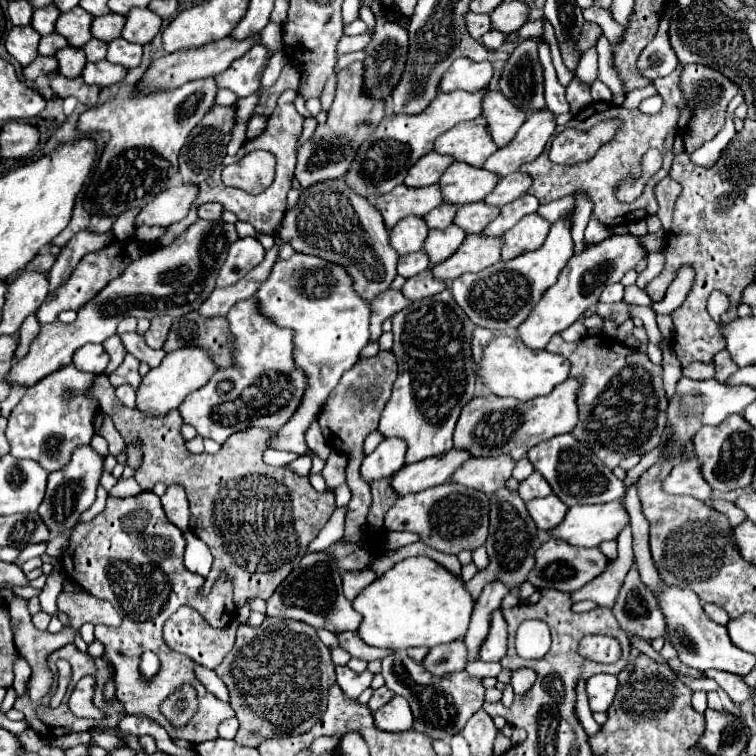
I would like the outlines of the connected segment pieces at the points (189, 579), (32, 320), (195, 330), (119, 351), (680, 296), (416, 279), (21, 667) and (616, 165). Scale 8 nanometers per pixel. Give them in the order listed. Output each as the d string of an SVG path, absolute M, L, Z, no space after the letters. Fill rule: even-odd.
M142 491L134 497L114 499L108 497L106 507L92 521L78 523L70 535L70 547L62 555L62 567L68 577L72 577L88 593L110 601L112 607L120 613L120 627L98 627L98 641L106 645L106 657L118 669L116 697L124 705L126 713L148 715L160 723L172 739L186 739L190 743L202 743L216 739L218 725L234 717L230 703L214 697L202 683L194 677L194 661L186 655L172 651L164 637L164 621L182 605L194 607L212 627L224 627L234 619L234 601L232 599L206 599L202 595L204 577L190 573L184 567L184 537L182 531L164 517L160 497L152 491ZM144 651L154 651L160 657L160 671L154 679L144 679L140 675L138 663ZM184 683L190 683L196 689L198 711L184 725L174 727L162 713L160 703L166 701L174 691Z
M36 315L28 316L20 328L20 343L26 345L29 343L30 347L32 339L34 339L34 335L38 335L38 331L40 331L40 323L38 323Z
M192 311L190 315L182 315L174 319L168 339L164 343L164 351L170 353L180 347L206 347L208 355L214 359L218 367L228 367L232 363L230 355L230 331L224 317L202 317Z
M118 335L106 339L102 345L104 345L106 353L110 355L110 363L108 363L108 369L106 369L106 375L110 375L110 373L122 363L122 359L124 359L124 355L126 355L126 349L124 349L124 345L120 343Z
M682 267L674 279L674 283L668 287L666 295L662 301L656 301L656 303L650 303L650 309L656 313L656 315L670 315L676 307L682 305L682 301L686 299L690 287L692 287L692 275L694 271L690 267Z
M430 269L406 279L406 283L402 285L402 295L406 295L406 299L410 301L418 301L418 299L426 299L430 295L436 295L440 291L444 291L448 285L442 283L442 281L436 281L432 275L430 275Z
M18 655L16 663L14 663L14 678L15 678L15 691L17 698L21 697L25 693L26 684L31 676L31 668L24 657Z
M682 65L670 73L668 77L660 77L654 81L658 93L664 97L664 107L660 113L656 115L646 115L639 109L625 109L621 106L616 106L614 103L604 103L604 101L592 101L590 107L582 109L578 115L574 115L572 121L568 121L564 127L574 127L574 129L590 129L594 127L598 121L602 121L604 117L620 117L624 119L624 125L618 129L616 137L600 147L600 151L590 159L590 161L584 161L584 163L578 163L578 165L572 165L572 167L564 167L564 165L556 165L548 159L548 151L550 151L550 143L548 147L542 151L542 155L532 161L532 163L526 163L520 171L530 175L532 177L532 185L528 189L530 195L538 197L540 203L550 203L554 199L560 199L560 197L566 197L566 195L576 195L576 193L584 193L590 201L592 201L592 215L604 223L606 227L618 227L618 225L630 225L634 219L646 219L650 217L650 205L654 207L654 215L658 211L658 201L654 197L654 187L660 179L664 179L670 171L670 165L672 165L672 141L674 141L674 135L676 135L676 121L678 121L678 113L680 113L680 107L686 107L686 99L684 95L680 93L678 89L678 81L680 81L680 73L682 73ZM648 149L658 149L660 155L662 155L662 169L648 179L642 195L632 201L632 203L620 203L616 197L614 197L614 187L626 179L628 175L634 175L638 169L638 161L642 159L644 151Z

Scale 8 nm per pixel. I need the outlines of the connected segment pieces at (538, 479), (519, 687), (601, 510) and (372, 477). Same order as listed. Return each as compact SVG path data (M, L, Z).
M534 471L528 479L524 479L524 481L520 483L518 493L520 493L520 497L522 497L524 501L530 501L530 499L536 499L536 497L546 497L546 495L550 495L552 489L550 489L548 481L546 481L538 471Z
M520 667L516 671L512 671L512 687L514 687L514 693L524 693L532 687L532 683L536 681L536 673L532 669L526 669L526 667Z
M618 501L604 505L578 505L566 511L564 521L548 531L548 537L562 539L570 545L598 547L602 541L616 539L628 521L630 517Z
M384 439L360 465L360 475L366 483L392 477L402 465L406 455L406 443L402 439Z

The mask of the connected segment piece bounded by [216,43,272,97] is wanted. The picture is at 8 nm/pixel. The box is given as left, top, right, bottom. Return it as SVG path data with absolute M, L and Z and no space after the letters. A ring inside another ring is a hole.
M256 43L246 55L236 59L224 73L216 75L218 87L230 89L238 97L248 97L256 93L270 55L270 49L266 49L262 43Z

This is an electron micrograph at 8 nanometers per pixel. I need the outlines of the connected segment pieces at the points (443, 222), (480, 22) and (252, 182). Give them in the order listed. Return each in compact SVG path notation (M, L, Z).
M442 203L442 205L436 207L434 211L426 213L424 219L426 219L426 225L428 225L430 229L444 229L444 227L452 225L452 221L454 221L454 213L456 213L456 205Z
M468 11L468 13L466 13L466 25L468 25L468 31L470 31L472 39L480 41L482 35L484 35L486 31L490 31L490 17Z
M252 151L248 157L242 157L240 163L224 167L222 181L250 195L258 195L274 181L274 165L276 159L268 151Z

